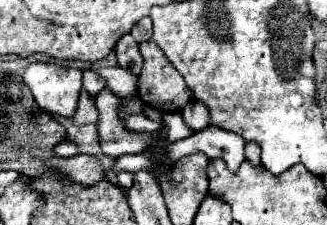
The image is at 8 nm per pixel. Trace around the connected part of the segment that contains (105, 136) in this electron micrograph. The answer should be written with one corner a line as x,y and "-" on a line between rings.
107,88
101,90
101,94
95,98
97,112
99,112
99,144
101,152
109,158
119,158
125,154
137,154
143,152
145,146
151,142
149,134
133,134
125,130
125,124
117,118
117,106
129,106
129,110
141,110
139,98
119,98

